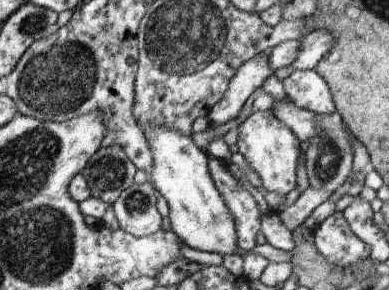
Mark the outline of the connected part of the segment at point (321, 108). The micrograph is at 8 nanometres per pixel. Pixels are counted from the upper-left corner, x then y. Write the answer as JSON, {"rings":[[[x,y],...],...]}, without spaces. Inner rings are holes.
{"rings":[[[295,70],[283,81],[288,98],[300,108],[329,116],[336,105],[327,82],[313,70]]]}

